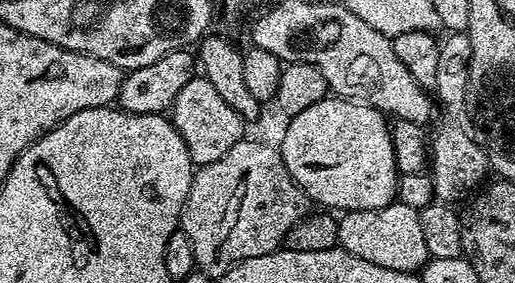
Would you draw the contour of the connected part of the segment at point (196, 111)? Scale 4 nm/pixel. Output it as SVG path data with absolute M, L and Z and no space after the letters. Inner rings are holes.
M196 74L189 82L185 82L181 94L177 94L169 110L169 119L175 125L177 134L181 134L181 138L185 140L191 163L196 166L217 162L217 158L221 158L245 136L244 120L221 99L213 82L209 82L202 74Z

